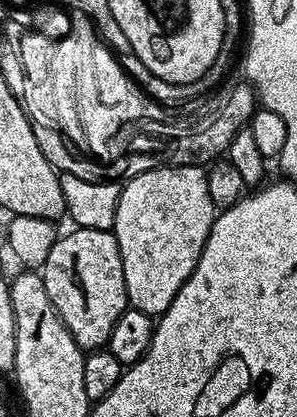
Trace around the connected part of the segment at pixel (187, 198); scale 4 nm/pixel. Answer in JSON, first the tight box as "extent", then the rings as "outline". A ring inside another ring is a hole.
{"extent":[112,166,216,318],"outline":[[[159,166],[139,176],[131,176],[122,184],[112,231],[124,262],[124,286],[129,307],[157,318],[168,310],[168,306],[172,306],[180,286],[184,286],[186,279],[194,272],[215,215],[216,209],[208,192],[208,178],[201,167]]]}

